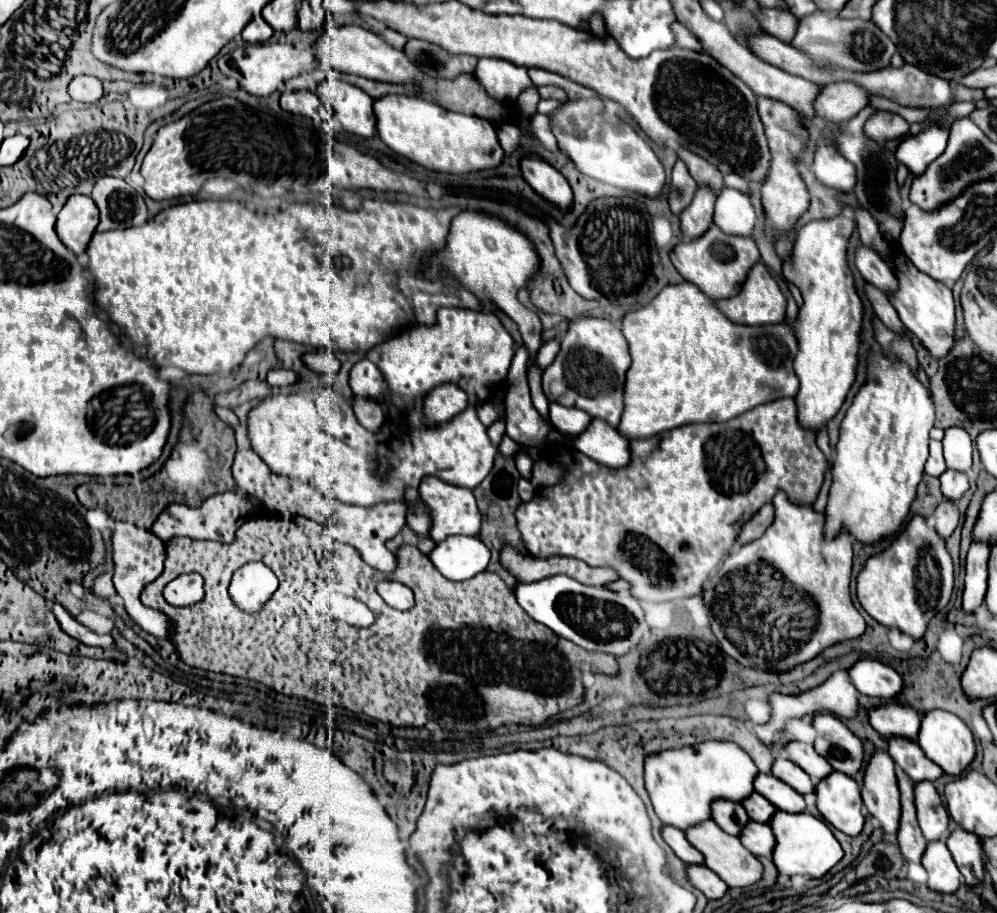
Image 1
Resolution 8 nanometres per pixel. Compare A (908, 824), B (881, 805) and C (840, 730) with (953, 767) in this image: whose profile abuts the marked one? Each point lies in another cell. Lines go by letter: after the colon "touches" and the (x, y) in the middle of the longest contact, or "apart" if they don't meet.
A: apart
B: apart
C: apart

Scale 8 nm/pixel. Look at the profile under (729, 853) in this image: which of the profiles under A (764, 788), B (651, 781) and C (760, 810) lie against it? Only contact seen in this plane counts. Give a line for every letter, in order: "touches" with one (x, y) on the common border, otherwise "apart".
A: apart
B: touches (697, 822)
C: apart

